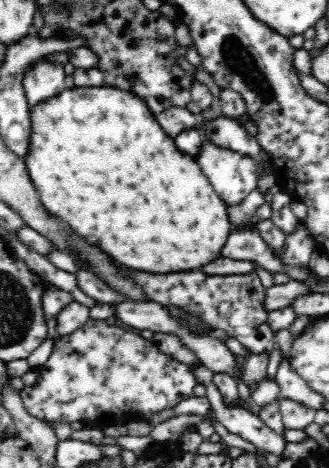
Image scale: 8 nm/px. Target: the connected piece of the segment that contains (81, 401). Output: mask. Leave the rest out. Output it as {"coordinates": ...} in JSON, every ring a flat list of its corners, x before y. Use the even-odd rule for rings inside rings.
{"coordinates":[[89,319,84,326,54,339,50,358,36,368,37,381,19,391,28,414,45,422,71,423,81,421,86,427,103,429,110,424,120,424,129,419,146,419,162,410,174,408,190,398,198,384,196,375,187,363,164,354,152,340,144,339,140,331,130,332,120,327,108,326,104,320]]}

